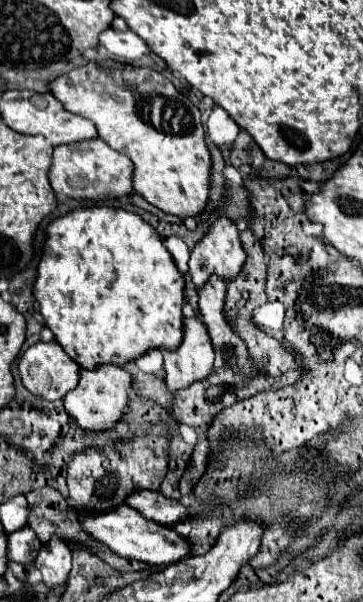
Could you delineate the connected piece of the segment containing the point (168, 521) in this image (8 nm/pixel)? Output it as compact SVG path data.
M132 491L126 501L128 507L138 509L144 519L156 521L160 525L172 525L188 515L188 509L178 499L168 499L156 491Z

